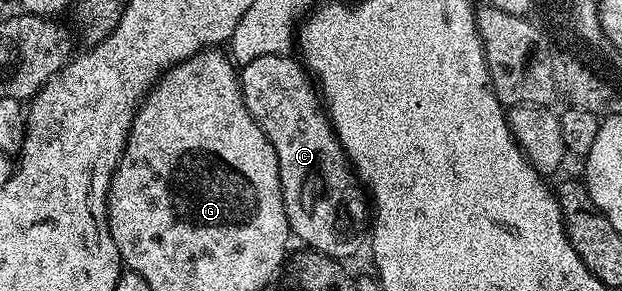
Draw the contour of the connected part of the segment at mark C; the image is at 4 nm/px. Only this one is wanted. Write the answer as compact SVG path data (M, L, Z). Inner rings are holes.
M292 54L255 57L255 61L247 61L240 68L239 78L247 113L255 117L259 129L263 129L267 141L271 141L271 149L275 149L277 154L279 181L290 232L296 238L298 235L310 251L349 261L366 242L371 227L371 203L356 171L349 166L344 149L339 145L316 82Z

